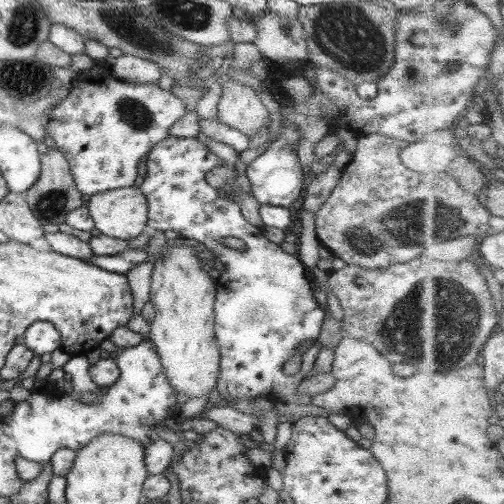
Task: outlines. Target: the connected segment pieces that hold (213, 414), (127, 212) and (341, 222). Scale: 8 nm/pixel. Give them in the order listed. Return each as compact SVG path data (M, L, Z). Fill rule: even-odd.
M216 405L210 410L199 414L201 418L210 419L218 426L236 434L250 434L255 429L257 418L253 414L246 414L234 409L230 405Z
M136 186L98 192L86 199L96 230L128 241L144 232L148 224L146 196Z
M370 134L358 139L353 158L342 170L340 180L328 200L315 214L316 234L333 257L342 258L347 265L383 269L392 263L408 262L420 256L428 243L480 234L480 224L490 222L493 212L452 174L419 173L406 167L400 161L400 152L406 146L408 142L386 138L382 134Z

